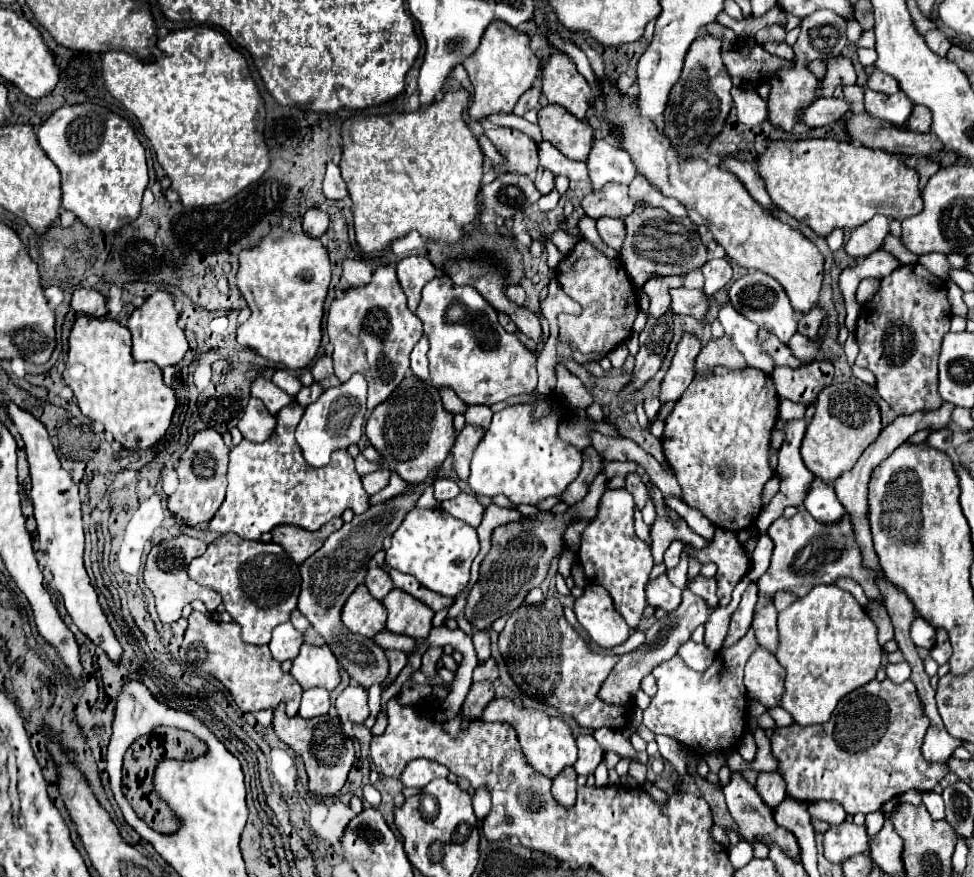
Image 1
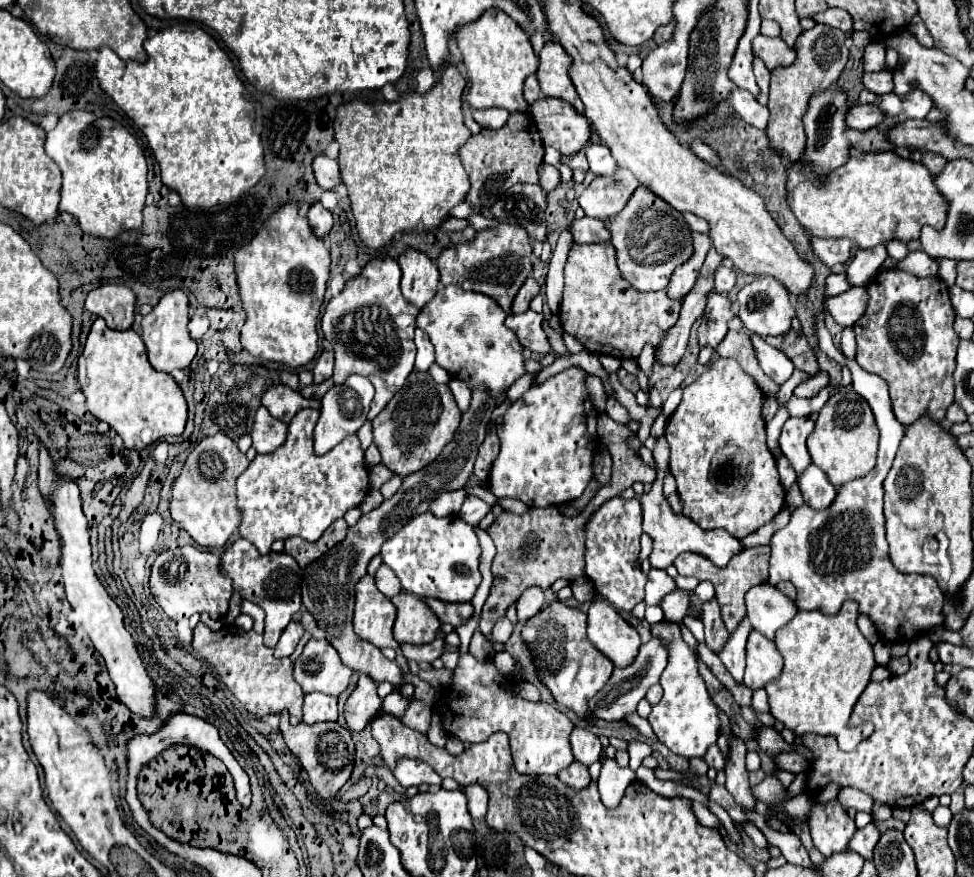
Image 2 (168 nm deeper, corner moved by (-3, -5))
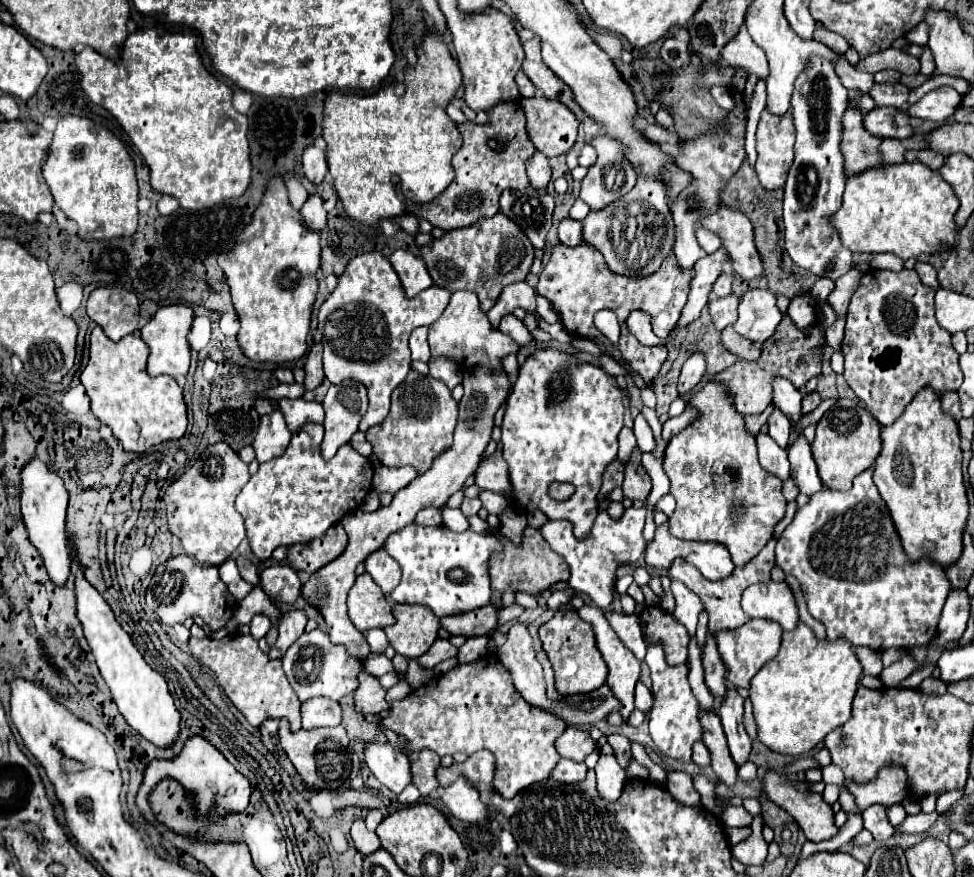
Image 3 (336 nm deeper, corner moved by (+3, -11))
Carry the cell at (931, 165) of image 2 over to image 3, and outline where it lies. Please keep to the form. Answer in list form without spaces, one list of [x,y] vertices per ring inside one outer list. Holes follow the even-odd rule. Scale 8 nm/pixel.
[[[923,149],[923,151],[917,151],[917,161],[921,161],[927,167],[931,167],[933,171],[937,171],[943,165],[945,159],[943,159],[943,155],[939,155],[939,153],[931,151],[931,149]]]

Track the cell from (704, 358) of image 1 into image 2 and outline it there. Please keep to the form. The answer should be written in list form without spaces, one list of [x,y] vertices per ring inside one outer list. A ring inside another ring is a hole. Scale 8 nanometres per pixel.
[[[729,331],[725,335],[725,339],[721,341],[721,345],[717,347],[719,357],[733,357],[739,361],[739,365],[757,381],[757,385],[761,385],[763,393],[775,395],[779,391],[777,385],[773,385],[773,381],[769,381],[769,377],[765,377],[763,369],[759,367],[759,361],[755,357],[753,351],[753,343],[751,337],[743,331]]]

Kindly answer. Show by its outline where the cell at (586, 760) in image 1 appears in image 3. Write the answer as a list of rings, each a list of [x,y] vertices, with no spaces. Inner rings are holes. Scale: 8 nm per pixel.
[[[569,725],[565,729],[565,733],[557,739],[555,747],[561,757],[571,759],[571,761],[583,761],[589,753],[593,753],[595,741],[591,739],[589,731],[583,731],[583,729]]]

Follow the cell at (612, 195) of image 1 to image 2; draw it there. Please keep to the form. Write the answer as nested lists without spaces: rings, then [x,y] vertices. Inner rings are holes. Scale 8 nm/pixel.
[[[617,167],[613,177],[595,177],[581,193],[579,205],[589,217],[609,219],[625,207],[637,185],[639,181],[629,169]]]

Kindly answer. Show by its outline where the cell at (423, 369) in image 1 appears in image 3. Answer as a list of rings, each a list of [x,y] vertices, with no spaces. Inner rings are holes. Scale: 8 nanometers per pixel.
[[[417,327],[409,337],[409,347],[413,353],[413,361],[429,361],[429,345],[427,345],[427,327]]]

